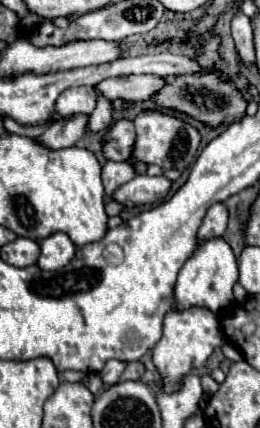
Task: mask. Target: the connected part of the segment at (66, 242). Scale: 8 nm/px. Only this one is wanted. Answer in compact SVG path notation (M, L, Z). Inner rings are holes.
M57 232L41 242L41 256L37 260L37 266L41 270L59 270L65 268L73 256L75 256L73 242L69 240L67 234Z

